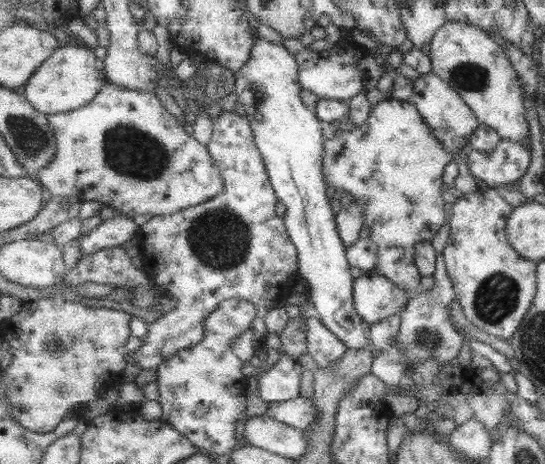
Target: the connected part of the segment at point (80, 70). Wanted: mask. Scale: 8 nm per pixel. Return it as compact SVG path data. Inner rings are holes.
M69 42L69 46L60 47L39 69L38 73L26 85L27 98L34 107L45 114L59 114L73 112L90 104L98 98L103 87L107 85L107 64L94 49L79 47ZM53 61L57 71L65 75L77 77L53 77ZM105 69L105 75L103 75ZM103 75L103 77L101 77Z

